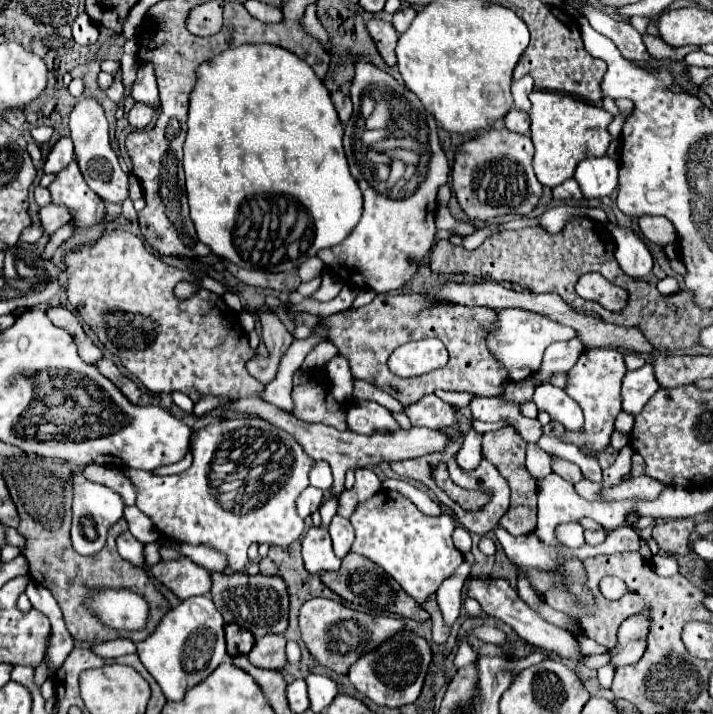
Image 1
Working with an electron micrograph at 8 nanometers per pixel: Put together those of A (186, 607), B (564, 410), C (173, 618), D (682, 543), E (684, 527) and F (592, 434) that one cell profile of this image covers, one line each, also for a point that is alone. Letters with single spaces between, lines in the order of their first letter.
A C
B
D E
F

